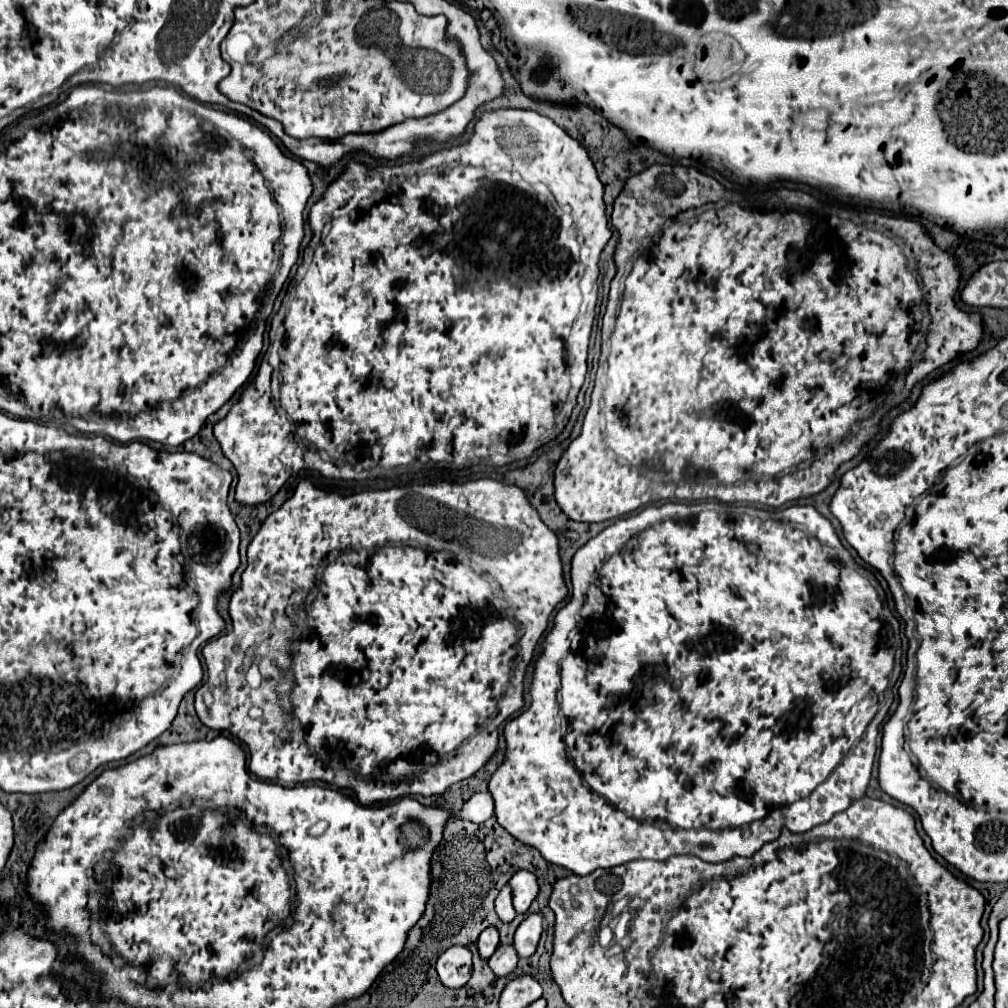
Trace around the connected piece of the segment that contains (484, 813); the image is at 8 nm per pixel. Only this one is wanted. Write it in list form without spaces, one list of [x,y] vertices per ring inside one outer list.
[[[482,792],[482,794],[474,794],[468,802],[462,804],[458,818],[474,824],[482,824],[492,814],[494,814],[494,800],[490,800],[488,792]]]

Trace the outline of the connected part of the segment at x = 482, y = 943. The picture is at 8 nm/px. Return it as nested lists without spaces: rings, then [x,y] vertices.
[[[490,926],[478,938],[478,954],[482,960],[488,960],[496,952],[496,948],[498,948],[498,930],[494,926]]]

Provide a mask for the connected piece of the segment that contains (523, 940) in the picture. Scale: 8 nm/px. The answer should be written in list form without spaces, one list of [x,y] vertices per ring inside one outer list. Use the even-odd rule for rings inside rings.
[[[530,914],[514,934],[514,948],[520,958],[528,958],[536,952],[542,936],[542,914]]]

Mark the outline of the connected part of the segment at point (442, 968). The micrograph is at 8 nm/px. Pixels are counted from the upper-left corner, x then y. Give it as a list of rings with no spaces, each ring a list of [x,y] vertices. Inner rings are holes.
[[[454,946],[448,948],[436,964],[440,982],[446,988],[462,988],[470,980],[470,970],[472,970],[472,954],[468,948]]]

